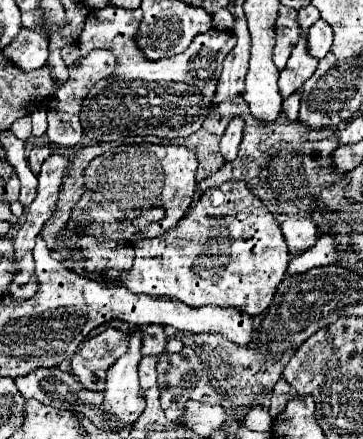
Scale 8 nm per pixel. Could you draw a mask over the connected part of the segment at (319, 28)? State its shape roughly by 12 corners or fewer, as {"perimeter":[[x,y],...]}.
{"perimeter":[[318,19],[308,29],[308,51],[322,59],[330,51],[330,25]]}

